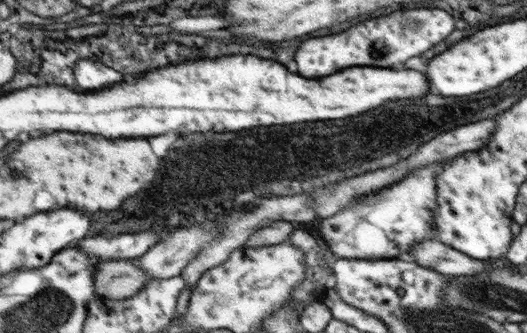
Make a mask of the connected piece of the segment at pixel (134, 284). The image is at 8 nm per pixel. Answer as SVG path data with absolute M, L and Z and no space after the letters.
M100 260L94 271L94 288L101 297L127 299L137 295L152 278L135 260Z

